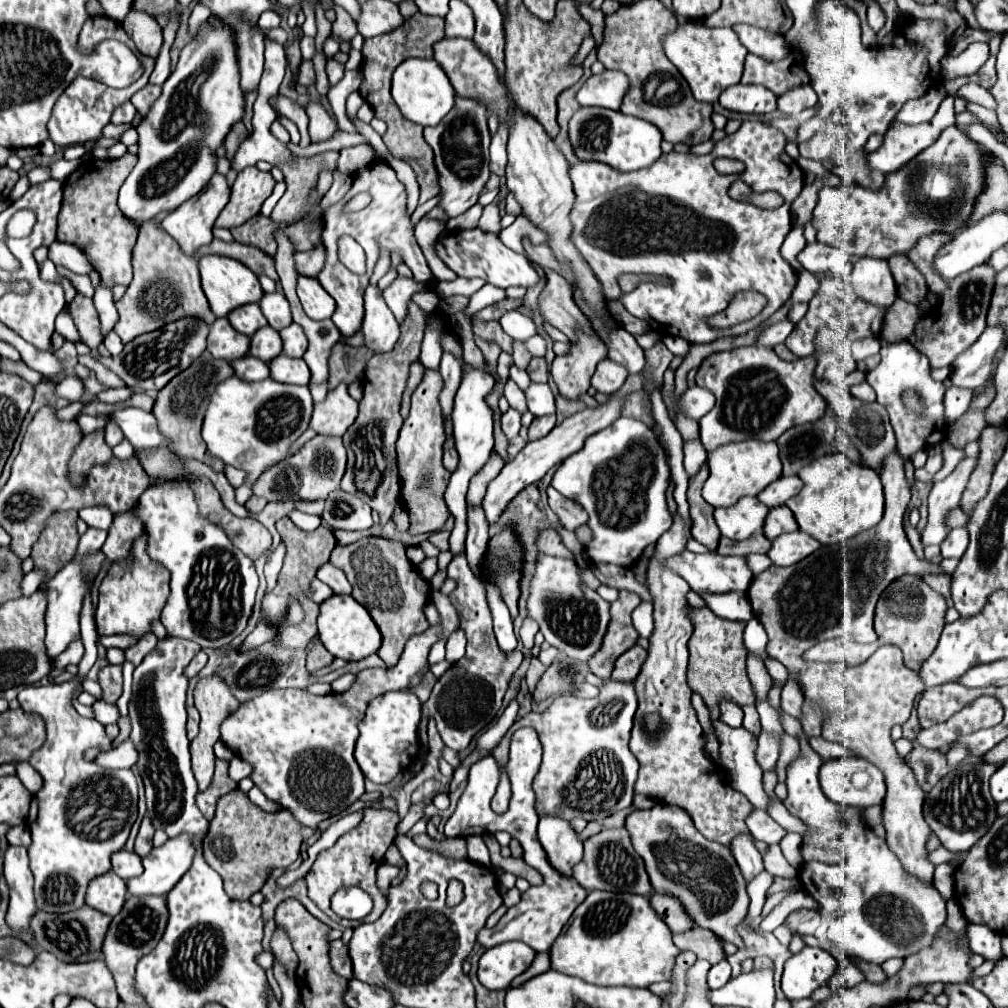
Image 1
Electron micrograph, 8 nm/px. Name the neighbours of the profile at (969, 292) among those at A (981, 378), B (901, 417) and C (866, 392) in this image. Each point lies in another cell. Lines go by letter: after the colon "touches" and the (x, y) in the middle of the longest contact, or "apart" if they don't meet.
A: touches (968, 347)
B: touches (920, 352)
C: apart

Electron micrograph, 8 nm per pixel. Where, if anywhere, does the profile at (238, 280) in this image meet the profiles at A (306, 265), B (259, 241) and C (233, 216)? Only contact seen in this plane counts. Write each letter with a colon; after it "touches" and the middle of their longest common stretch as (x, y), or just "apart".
A: apart
B: apart
C: apart

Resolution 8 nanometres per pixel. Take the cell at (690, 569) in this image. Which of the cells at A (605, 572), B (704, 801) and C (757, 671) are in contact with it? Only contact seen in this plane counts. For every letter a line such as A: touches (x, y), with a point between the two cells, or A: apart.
A: apart
B: touches (677, 571)
C: apart

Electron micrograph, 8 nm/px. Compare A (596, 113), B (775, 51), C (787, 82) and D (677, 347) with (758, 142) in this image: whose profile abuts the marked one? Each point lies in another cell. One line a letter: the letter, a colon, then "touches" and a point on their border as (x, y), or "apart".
A: touches (617, 168)
B: apart
C: apart
D: touches (678, 336)

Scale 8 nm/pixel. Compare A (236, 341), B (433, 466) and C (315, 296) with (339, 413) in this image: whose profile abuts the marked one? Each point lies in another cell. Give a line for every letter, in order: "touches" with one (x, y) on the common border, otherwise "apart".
A: apart
B: apart
C: apart

